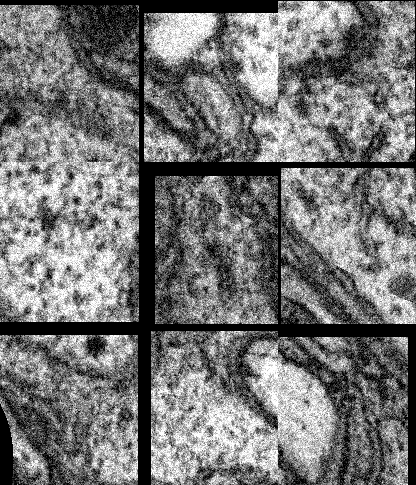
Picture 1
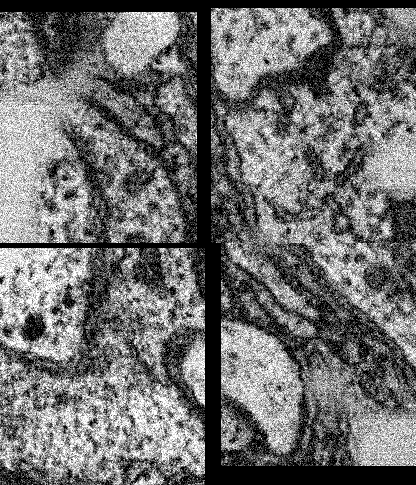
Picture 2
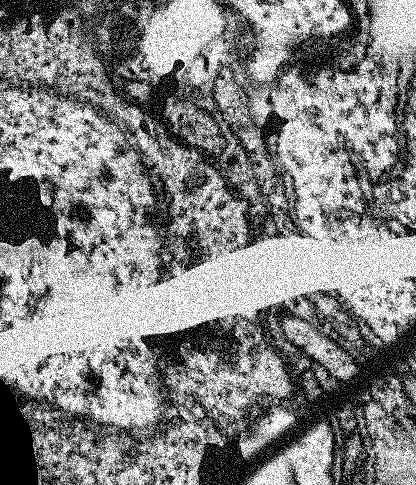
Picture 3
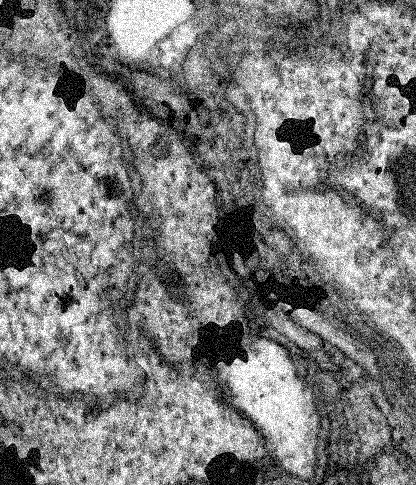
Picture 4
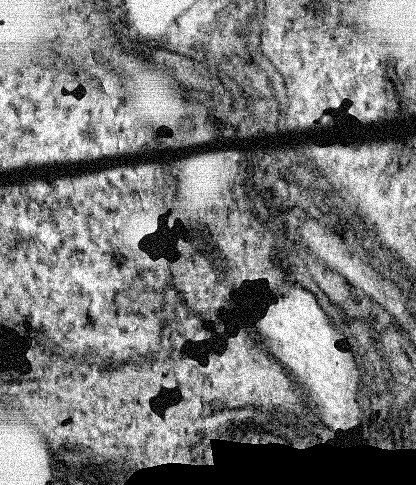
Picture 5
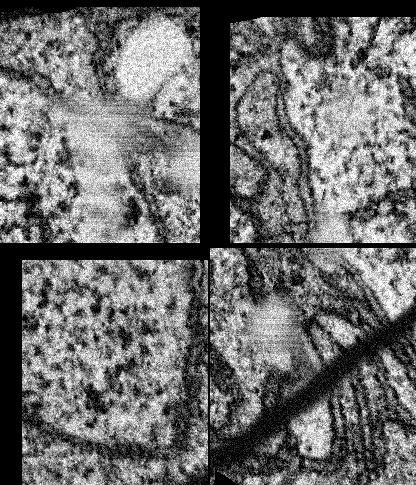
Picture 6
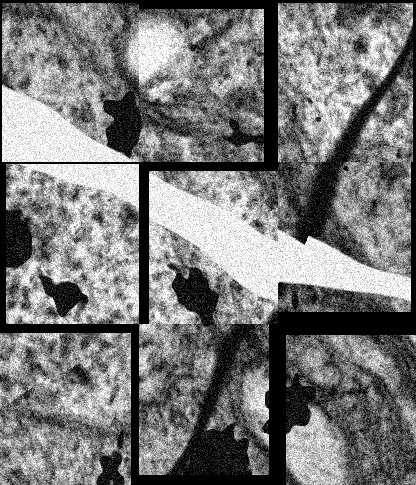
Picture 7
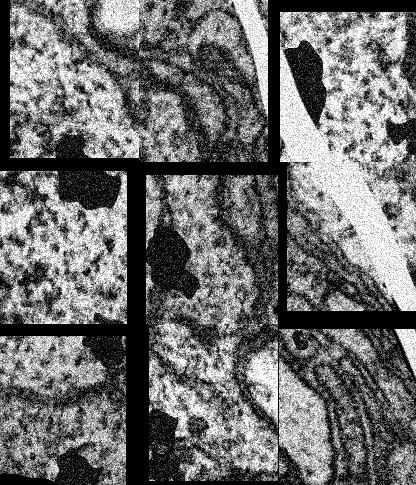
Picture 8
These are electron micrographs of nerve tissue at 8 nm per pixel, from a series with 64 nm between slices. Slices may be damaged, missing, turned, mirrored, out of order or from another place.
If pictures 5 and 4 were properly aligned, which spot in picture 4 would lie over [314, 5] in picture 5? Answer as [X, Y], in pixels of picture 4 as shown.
[295, 26]

